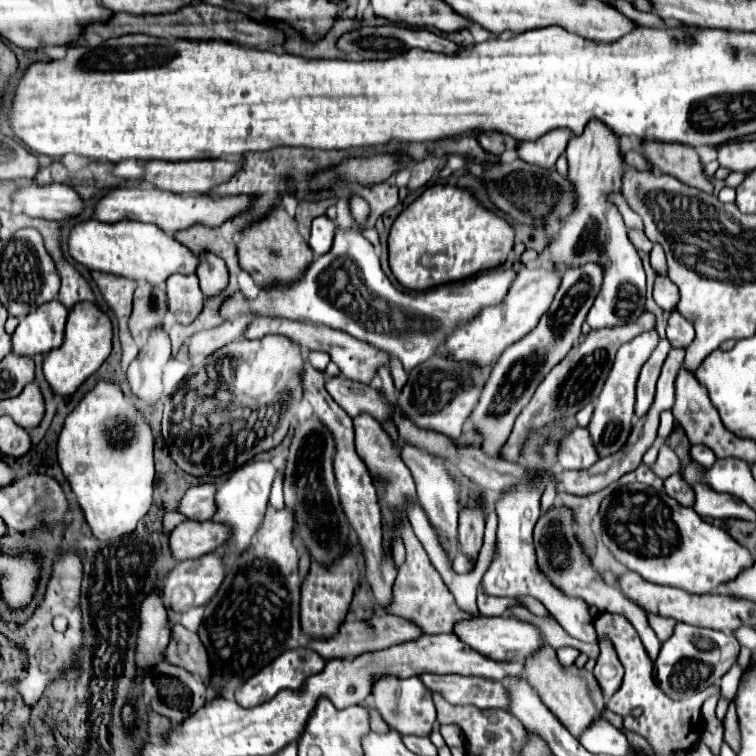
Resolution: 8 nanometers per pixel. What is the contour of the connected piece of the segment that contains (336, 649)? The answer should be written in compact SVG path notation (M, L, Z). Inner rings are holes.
M380 614L380 616L372 616L366 620L346 620L340 626L340 632L334 638L328 640L310 640L308 646L314 648L320 656L324 656L326 660L330 658L350 658L350 656L358 656L362 652L370 652L370 650L382 650L382 648L390 648L394 644L402 644L406 640L414 640L418 638L422 632L416 624L402 620L398 616L390 616L390 614Z

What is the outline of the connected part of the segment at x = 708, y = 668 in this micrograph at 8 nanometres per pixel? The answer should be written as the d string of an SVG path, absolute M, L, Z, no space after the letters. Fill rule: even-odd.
M678 622L674 634L662 644L660 654L654 662L656 684L672 700L690 698L702 688L708 688L710 684L718 684L720 678L728 672L730 664L734 664L734 660L738 658L738 652L740 652L740 644L734 638L734 634L724 634L720 630L698 628Z

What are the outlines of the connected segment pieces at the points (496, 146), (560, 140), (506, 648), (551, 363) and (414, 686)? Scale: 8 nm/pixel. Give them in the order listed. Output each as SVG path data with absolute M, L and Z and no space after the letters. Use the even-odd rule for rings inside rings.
M496 132L480 134L480 146L482 146L486 152L494 154L494 156L500 156L500 154L502 154L504 150L508 150L508 148L514 150L516 144L518 144L518 140L506 136L506 134L496 134Z
M568 128L550 130L534 142L520 142L518 144L518 156L524 162L538 164L542 168L550 168L556 164L558 156L566 150L570 136L572 136L572 130L568 130Z
M478 616L470 620L458 620L458 624L454 624L452 628L452 634L456 634L458 640L462 640L466 646L480 652L482 656L488 656L492 660L502 660L502 662L506 660L520 662L542 646L542 636L530 622L510 618L510 616L494 616L494 618Z
M586 262L582 266L568 268L562 274L562 284L560 284L560 290L558 290L550 310L540 318L538 326L528 336L524 336L522 340L508 346L504 350L504 354L500 356L500 360L494 364L492 374L484 386L482 398L470 416L476 432L482 436L480 450L486 452L486 456L500 458L498 452L506 444L506 440L512 432L514 420L518 418L522 408L530 402L538 384L578 342L580 328L586 320L586 314L592 308L594 298L600 292L602 276L604 276L604 268L598 262Z
M420 678L410 680L382 680L382 684L374 684L374 706L392 730L398 734L414 734L414 736L430 736L436 722L436 708L432 702L432 692L422 684Z

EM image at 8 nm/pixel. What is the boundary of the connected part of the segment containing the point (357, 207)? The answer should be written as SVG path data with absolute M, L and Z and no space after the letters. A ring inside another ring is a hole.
M356 196L356 198L352 198L350 212L352 212L352 216L354 216L354 220L356 220L358 224L364 224L366 218L368 218L368 204L366 204L362 198Z

